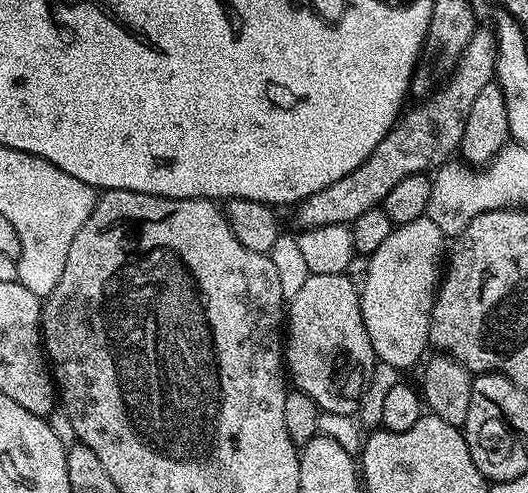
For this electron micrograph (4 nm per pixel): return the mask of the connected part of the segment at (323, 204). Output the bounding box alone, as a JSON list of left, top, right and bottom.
[296,28,497,228]

